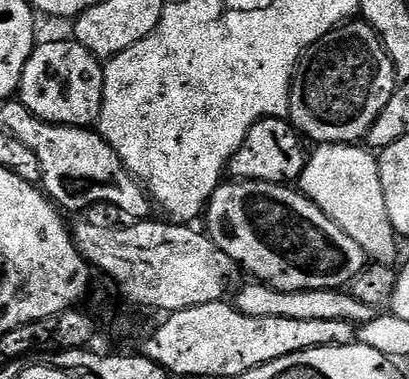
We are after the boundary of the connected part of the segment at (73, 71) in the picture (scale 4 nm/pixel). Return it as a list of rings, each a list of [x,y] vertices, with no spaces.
[[[45,41],[34,48],[33,54],[27,59],[27,67],[21,76],[19,100],[41,121],[50,121],[52,125],[71,125],[74,127],[93,127],[101,115],[105,71],[102,62],[98,61],[87,47],[77,41]]]

